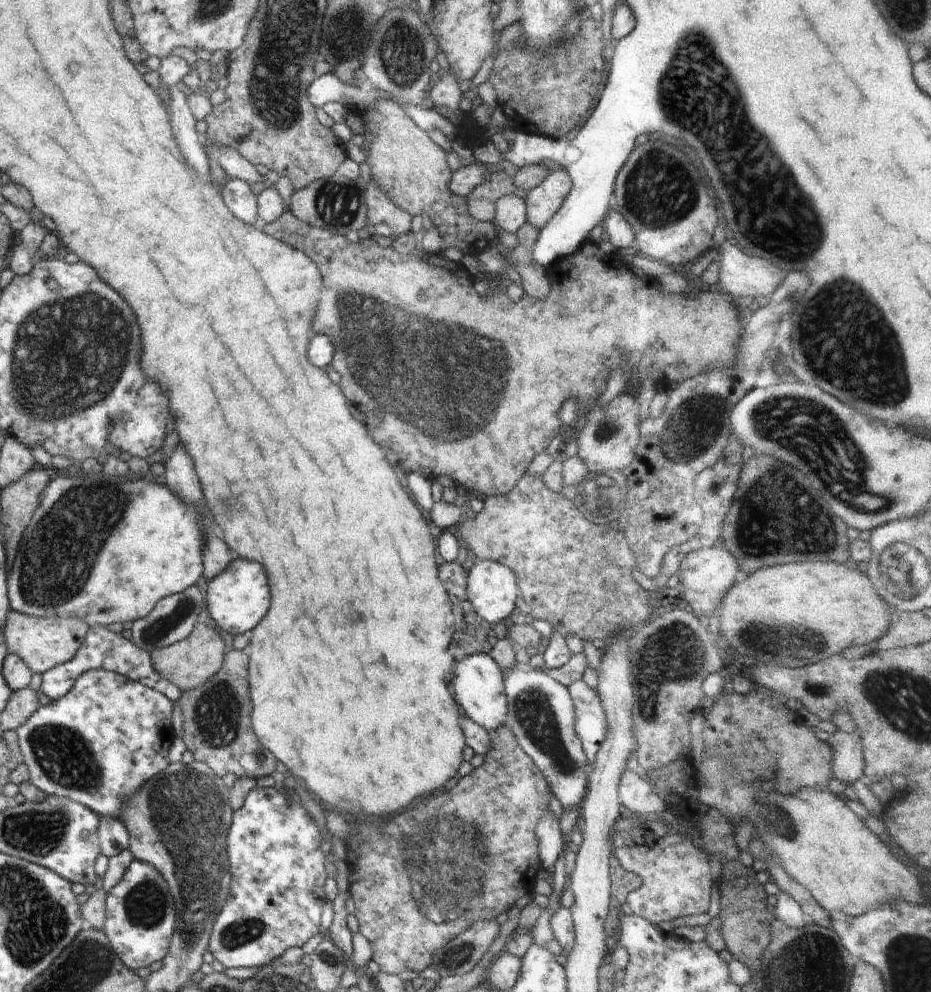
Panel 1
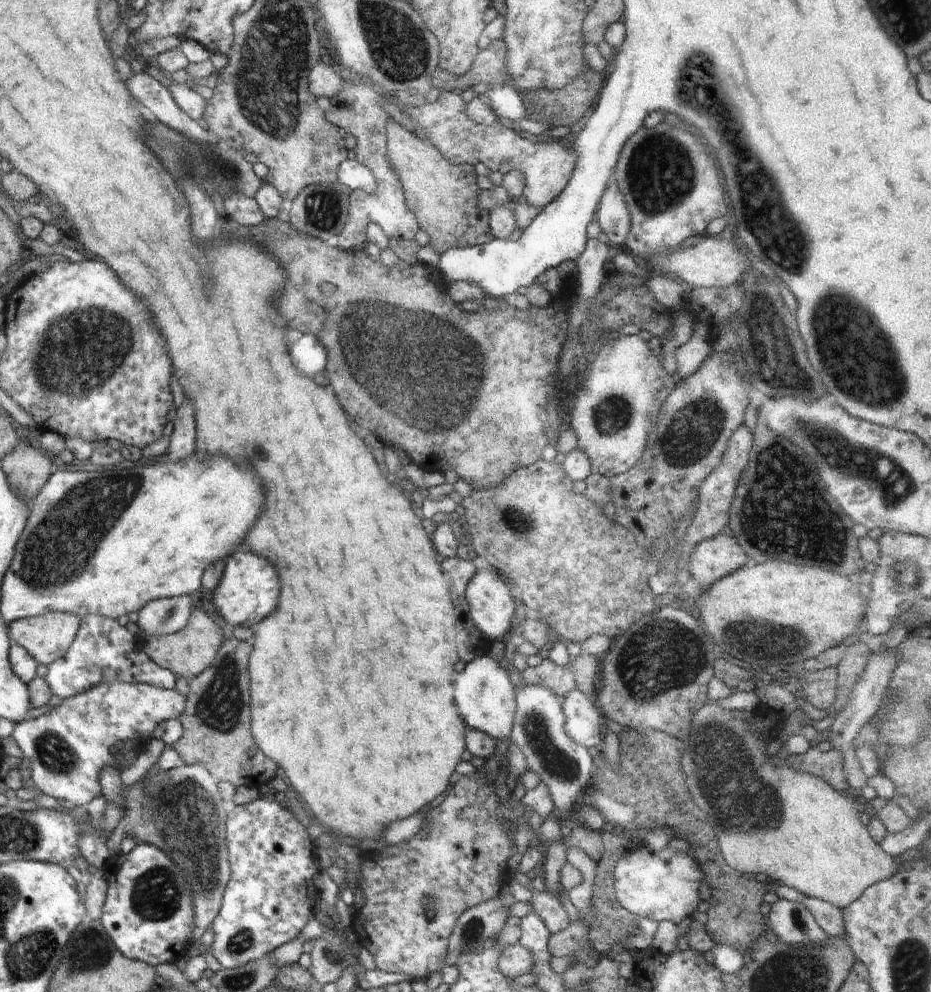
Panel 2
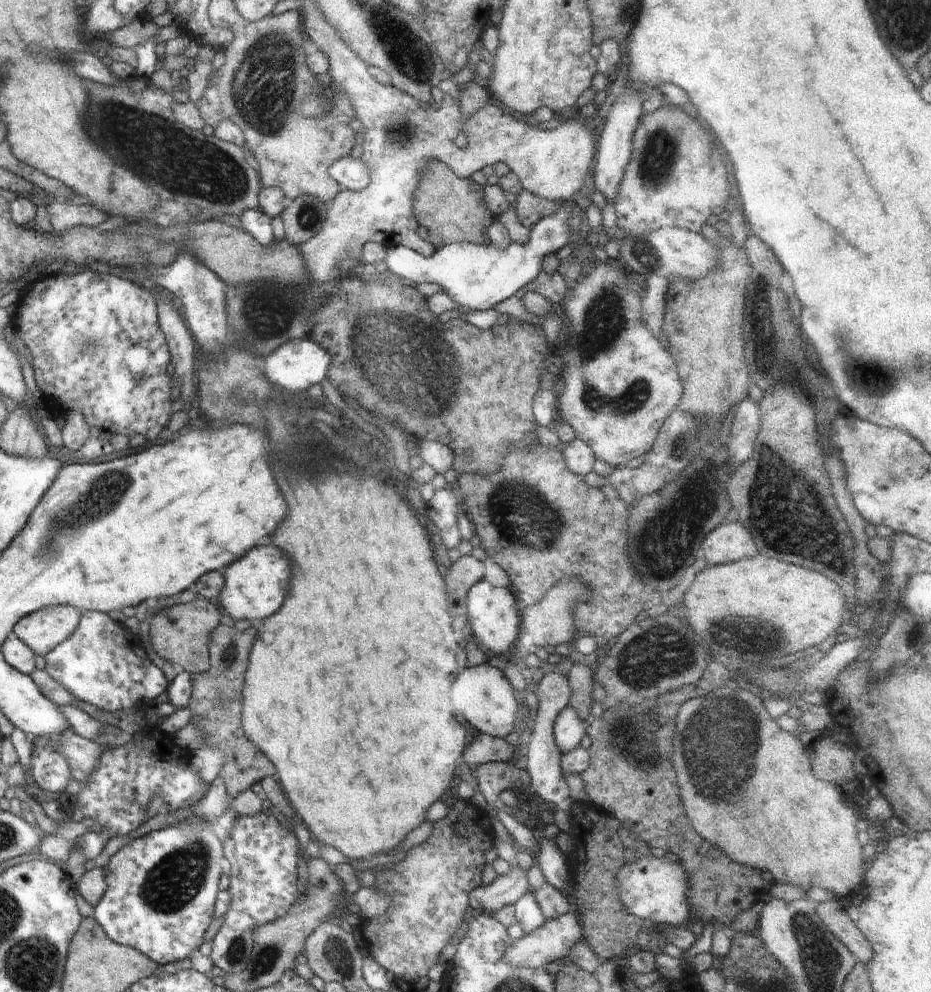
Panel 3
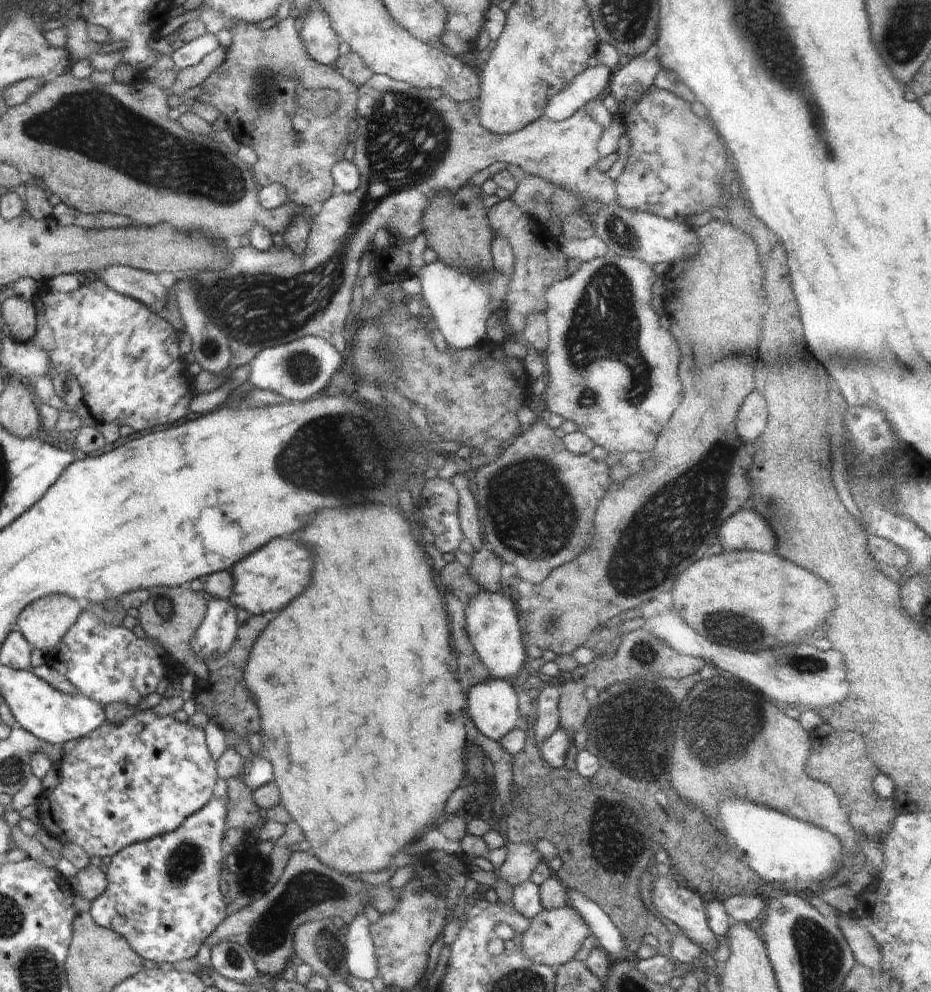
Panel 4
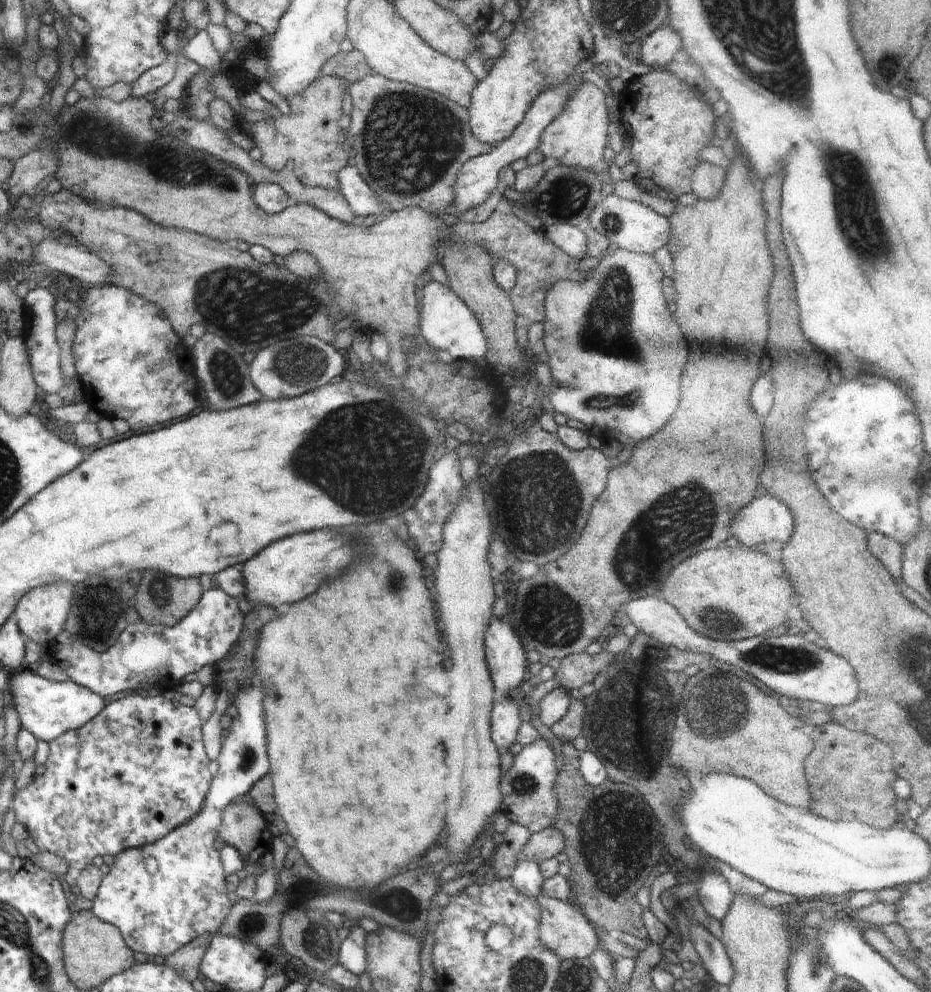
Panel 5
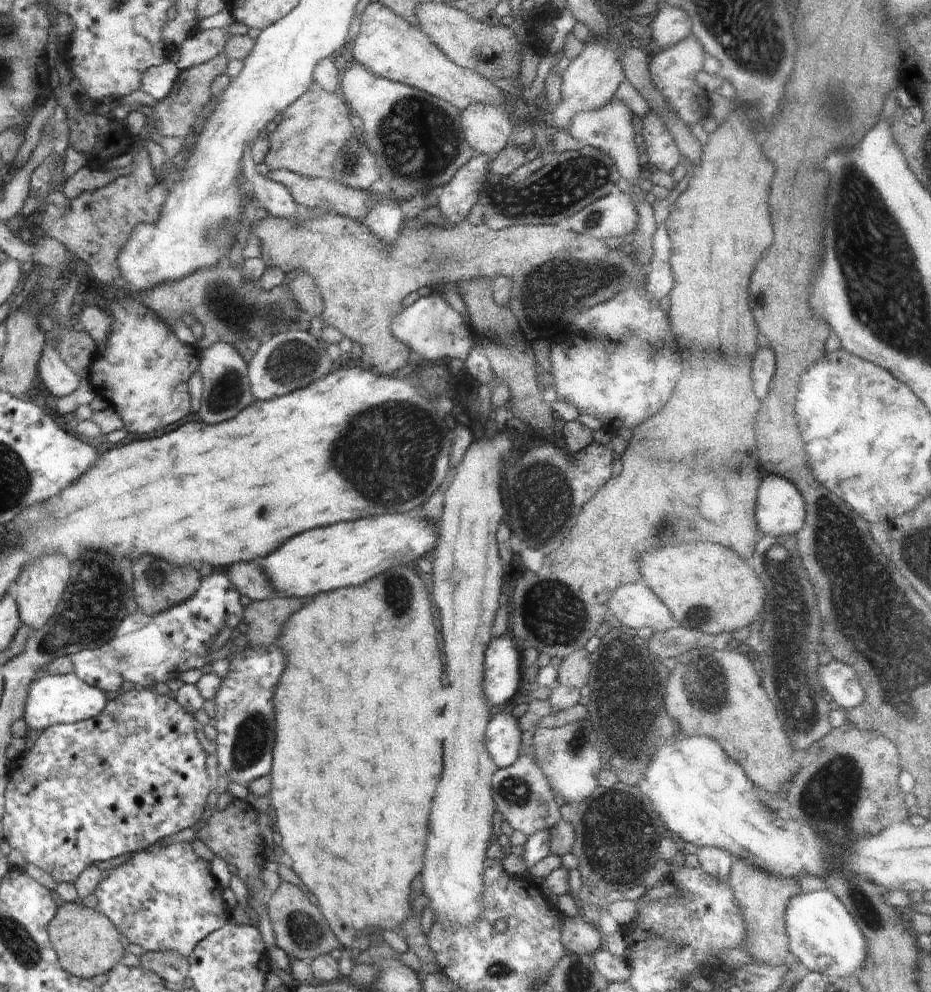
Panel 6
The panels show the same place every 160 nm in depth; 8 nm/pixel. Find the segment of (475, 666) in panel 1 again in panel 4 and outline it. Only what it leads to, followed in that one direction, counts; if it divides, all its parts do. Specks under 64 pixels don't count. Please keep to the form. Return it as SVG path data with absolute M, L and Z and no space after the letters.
M485 679L465 694L467 712L484 736L498 740L521 720L520 697L506 679Z

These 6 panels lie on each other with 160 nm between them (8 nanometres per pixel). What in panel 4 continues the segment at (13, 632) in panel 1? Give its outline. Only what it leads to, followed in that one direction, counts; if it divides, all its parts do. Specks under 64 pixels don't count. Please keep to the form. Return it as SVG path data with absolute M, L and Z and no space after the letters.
M46 595L42 599L29 604L21 612L17 620L16 630L22 633L27 641L35 649L47 652L49 655L54 651L66 631L78 620L83 611L83 606L72 597L66 595Z

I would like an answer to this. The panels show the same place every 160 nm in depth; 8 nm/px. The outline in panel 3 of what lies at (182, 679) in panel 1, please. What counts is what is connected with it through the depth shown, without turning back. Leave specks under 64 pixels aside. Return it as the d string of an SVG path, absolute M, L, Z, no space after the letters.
M204 598L194 599L189 603L173 605L162 608L150 618L149 638L152 644L151 650L156 652L160 658L164 658L172 665L197 675L209 670L211 660L209 656L210 634L220 622L218 608Z

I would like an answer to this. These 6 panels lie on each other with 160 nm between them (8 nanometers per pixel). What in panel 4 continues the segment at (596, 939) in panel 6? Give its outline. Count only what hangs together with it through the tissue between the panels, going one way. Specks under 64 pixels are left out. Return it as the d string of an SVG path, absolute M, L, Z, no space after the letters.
M566 906L557 909L542 909L529 920L528 928L520 938L523 953L534 962L553 968L571 961L580 950L582 943L591 934L586 921L572 908Z

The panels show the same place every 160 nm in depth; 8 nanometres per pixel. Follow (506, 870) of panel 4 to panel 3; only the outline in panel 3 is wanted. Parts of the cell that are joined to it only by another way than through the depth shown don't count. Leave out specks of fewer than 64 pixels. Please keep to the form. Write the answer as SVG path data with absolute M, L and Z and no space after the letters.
M513 867L507 875L498 877L489 885L476 887L469 894L469 911L494 914L506 905L514 905L521 899L530 884L526 870Z

